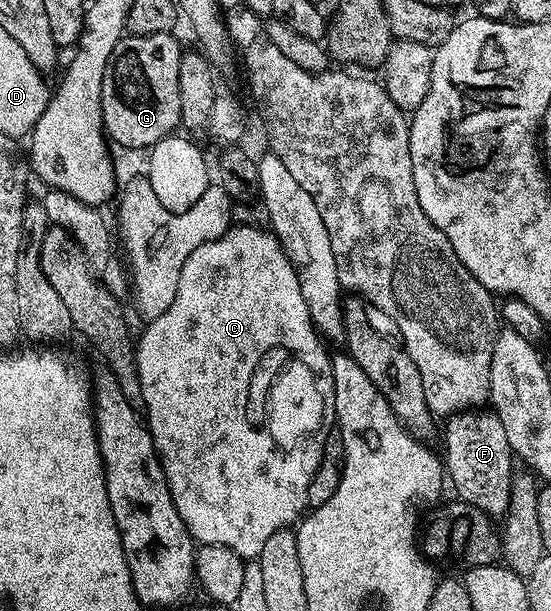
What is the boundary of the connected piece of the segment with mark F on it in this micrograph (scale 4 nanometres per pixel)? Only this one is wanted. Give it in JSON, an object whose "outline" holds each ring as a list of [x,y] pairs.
{"outline":[[[471,407],[445,418],[446,453],[444,469],[448,481],[454,484],[462,503],[484,511],[495,519],[505,518],[509,509],[509,495],[516,469],[516,458],[510,452],[508,435],[504,435],[504,423],[486,407]]]}

